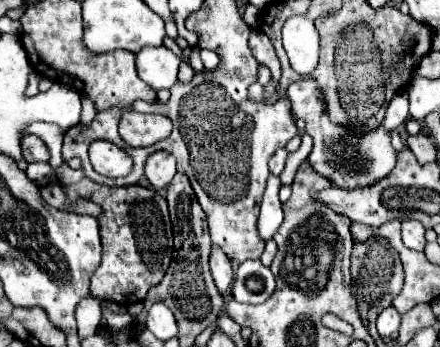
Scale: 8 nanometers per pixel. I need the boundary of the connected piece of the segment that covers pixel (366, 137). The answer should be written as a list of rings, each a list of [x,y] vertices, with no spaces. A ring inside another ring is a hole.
[[[304,79],[304,81],[292,83],[286,91],[286,97],[290,99],[292,115],[296,119],[306,121],[306,133],[314,139],[314,149],[308,155],[310,165],[316,169],[316,173],[328,177],[334,185],[344,189],[354,189],[358,185],[374,183],[394,169],[396,149],[390,143],[390,133],[382,127],[376,127],[374,131],[364,133],[360,129],[348,129],[342,125],[330,123],[326,115],[324,95],[316,81]],[[342,153],[352,153],[352,155],[342,155]]]

